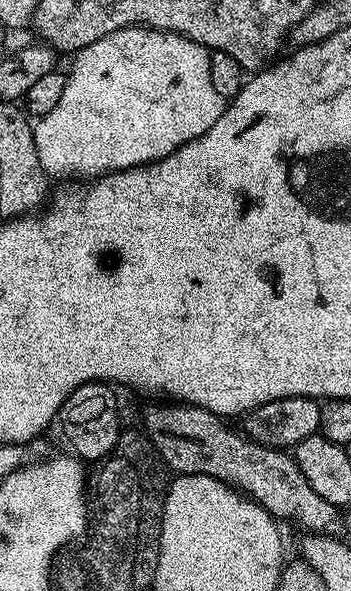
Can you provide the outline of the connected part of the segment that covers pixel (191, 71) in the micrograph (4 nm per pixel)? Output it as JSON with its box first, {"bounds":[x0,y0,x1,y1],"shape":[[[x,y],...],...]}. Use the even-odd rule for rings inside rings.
{"bounds":[33,27,227,179],"shape":[[[134,27],[131,29],[120,29],[95,43],[91,43],[86,49],[80,50],[79,55],[72,58],[73,70],[68,70],[63,87],[63,95],[59,103],[55,103],[52,111],[47,111],[36,124],[33,125],[33,138],[35,147],[41,150],[40,161],[49,164],[49,169],[58,169],[55,178],[65,179],[66,177],[89,177],[96,179],[102,175],[118,173],[120,169],[135,169],[138,165],[148,165],[154,161],[161,161],[167,155],[171,155],[180,145],[191,143],[199,139],[199,135],[206,133],[211,127],[215,127],[215,119],[223,115],[227,104],[226,98],[215,91],[211,83],[211,63],[209,62],[210,50],[205,46],[195,43],[191,39],[181,37],[178,33],[163,33],[160,29],[147,29]]]}

